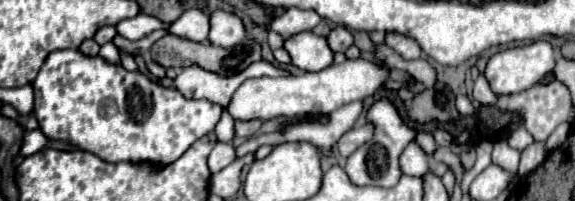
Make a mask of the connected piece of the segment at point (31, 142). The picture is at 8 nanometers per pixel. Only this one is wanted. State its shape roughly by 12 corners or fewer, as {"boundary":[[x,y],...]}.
{"boundary":[[26,130],[20,156],[42,148],[72,150],[68,144],[50,140],[42,130]]}

